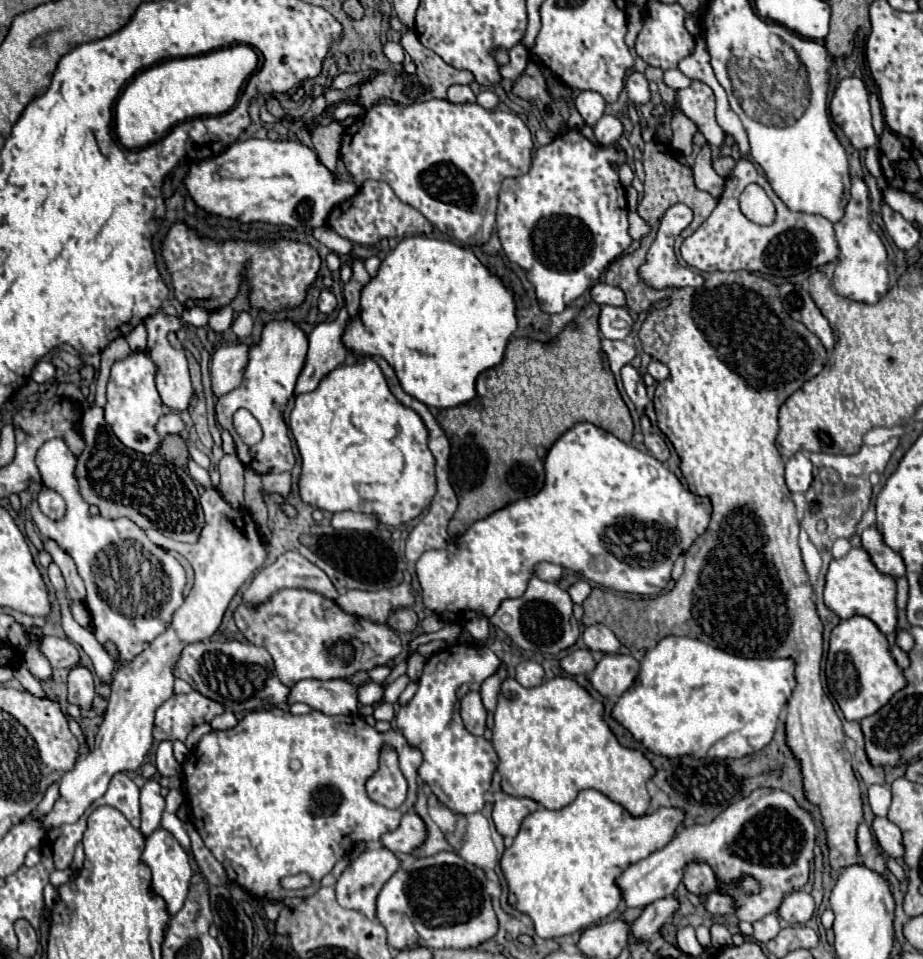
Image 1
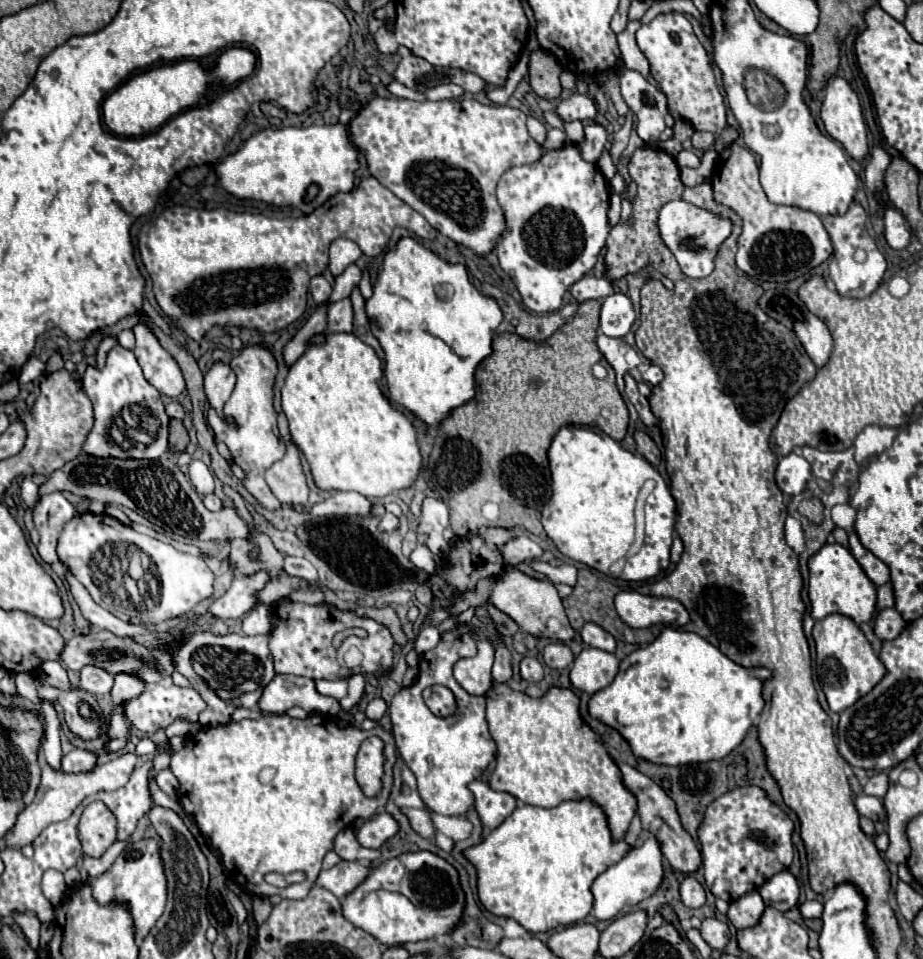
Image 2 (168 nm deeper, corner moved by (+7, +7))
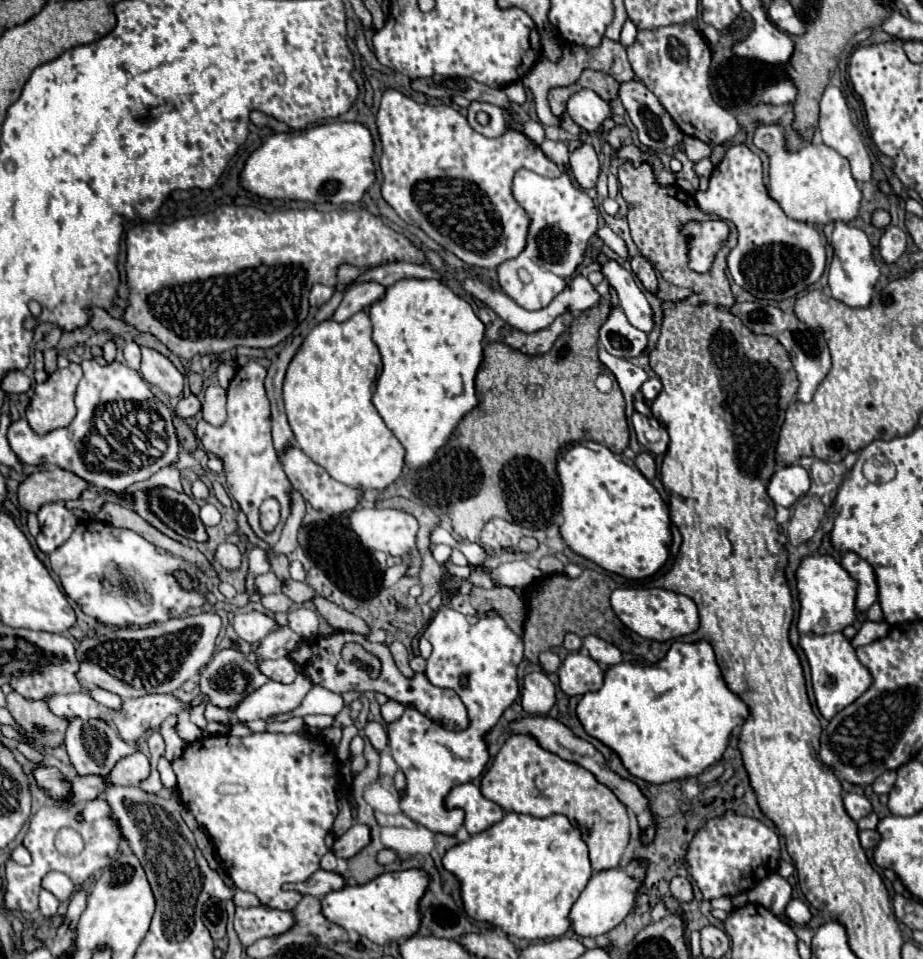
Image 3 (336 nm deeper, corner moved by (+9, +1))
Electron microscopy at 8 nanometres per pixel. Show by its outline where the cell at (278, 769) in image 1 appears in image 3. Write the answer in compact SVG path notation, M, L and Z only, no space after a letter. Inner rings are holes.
M261 732L261 734L249 734L249 736L231 736L231 734L221 734L221 736L207 736L201 740L195 740L191 744L185 746L183 754L173 762L173 770L177 774L177 790L179 796L183 796L183 804L191 810L191 814L195 816L195 820L199 822L199 826L203 826L209 834L209 838L213 840L213 846L217 850L219 860L223 862L221 868L231 876L233 884L243 890L243 892L251 892L255 894L263 904L277 908L277 910L293 910L299 902L301 902L301 894L299 892L281 892L281 884L285 882L303 882L307 880L311 874L315 874L319 870L319 862L323 858L323 854L327 852L325 846L325 838L333 828L333 822L339 814L337 808L337 784L339 784L339 776L341 776L341 764L335 756L335 748L329 746L323 738L315 738L309 734L279 734L279 732Z

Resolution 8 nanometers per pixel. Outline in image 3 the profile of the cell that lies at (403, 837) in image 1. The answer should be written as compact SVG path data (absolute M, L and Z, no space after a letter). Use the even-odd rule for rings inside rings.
M357 822L341 838L335 840L333 852L335 852L335 856L349 860L351 856L359 854L369 842L371 842L371 830L369 830L369 826Z

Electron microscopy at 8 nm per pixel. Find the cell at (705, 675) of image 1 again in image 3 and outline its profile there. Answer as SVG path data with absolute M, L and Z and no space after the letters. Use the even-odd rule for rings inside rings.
M699 640L699 642L673 642L673 646L669 648L669 652L659 662L655 662L655 664L635 664L635 662L615 664L615 666L611 666L607 670L603 688L597 690L597 692L587 692L581 698L581 702L577 704L577 718L581 720L581 724L589 732L589 736L601 740L605 746L609 746L611 750L615 750L619 754L623 766L631 772L631 776L641 778L641 780L647 780L651 784L663 784L663 782L669 782L669 780L679 780L679 778L687 778L687 776L699 776L711 764L719 762L721 756L723 756L723 752L727 750L729 736L731 736L733 728L735 726L741 726L743 720L747 720L747 716L749 716L747 704L743 704L743 700L739 700L739 696L733 694L729 690L729 686L725 684L725 680L723 680L723 676L719 672L719 666L715 662L715 652L709 646L709 642L705 642L705 640Z

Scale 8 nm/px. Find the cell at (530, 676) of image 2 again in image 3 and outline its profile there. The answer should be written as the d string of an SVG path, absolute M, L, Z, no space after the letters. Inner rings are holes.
M531 672L523 680L521 690L523 710L529 714L545 716L555 704L555 686L543 672Z

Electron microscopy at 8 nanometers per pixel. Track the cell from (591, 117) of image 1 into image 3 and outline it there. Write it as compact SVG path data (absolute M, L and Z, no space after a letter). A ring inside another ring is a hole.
M579 90L567 102L567 114L587 132L601 128L601 122L611 116L611 106L593 90Z

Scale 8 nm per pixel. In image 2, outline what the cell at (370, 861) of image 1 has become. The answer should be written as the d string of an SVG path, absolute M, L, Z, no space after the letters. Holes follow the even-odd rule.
M341 860L329 870L321 870L321 874L315 880L315 886L321 886L329 892L333 892L337 898L343 898L351 890L355 890L369 874L369 868L359 862L347 862Z

